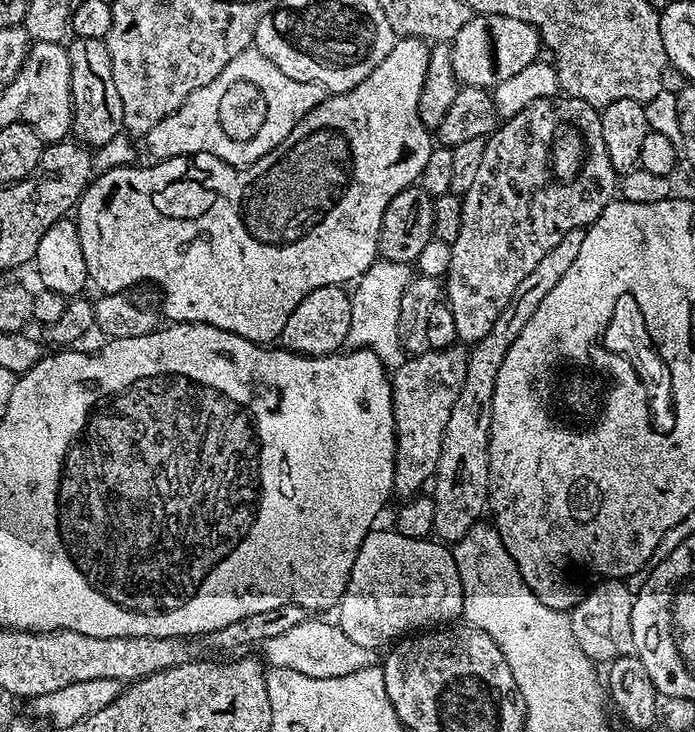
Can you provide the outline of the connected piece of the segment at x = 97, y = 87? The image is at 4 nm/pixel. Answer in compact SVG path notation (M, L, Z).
M75 37L67 45L72 75L72 132L75 139L93 149L102 147L110 138L124 132L122 98L114 87L114 74L110 66L110 50L104 40Z

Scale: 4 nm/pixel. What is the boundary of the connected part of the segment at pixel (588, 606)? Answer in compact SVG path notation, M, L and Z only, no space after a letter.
M606 578L588 594L581 597L579 603L570 610L571 629L578 646L588 658L596 664L606 664L618 657L635 655L633 634L633 602L635 595L618 578Z

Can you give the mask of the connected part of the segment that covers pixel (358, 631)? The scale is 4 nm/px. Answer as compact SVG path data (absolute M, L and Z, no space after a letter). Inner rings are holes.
M373 530L364 539L354 558L348 585L338 605L338 613L340 612L338 623L346 638L358 642L358 646L380 650L409 634L459 621L463 610L464 591L451 547L432 538L415 540L406 538L394 530L388 532Z

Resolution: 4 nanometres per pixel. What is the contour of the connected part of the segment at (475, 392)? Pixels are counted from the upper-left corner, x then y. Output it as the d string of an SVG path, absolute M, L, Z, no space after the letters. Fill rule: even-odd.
M585 229L570 230L538 266L518 286L514 298L506 302L502 314L498 314L498 322L490 326L490 334L478 343L471 345L466 366L466 382L462 382L462 390L458 394L458 402L454 402L454 410L450 410L450 422L446 422L446 430L442 434L442 454L440 465L436 468L434 499L436 502L435 535L444 542L460 540L475 524L481 523L488 503L488 467L490 466L490 438L492 437L492 399L494 386L498 378L498 370L502 366L502 358L506 358L506 350L514 346L514 338L522 334L522 326L530 322L530 314L538 310L538 302L558 286L558 281L566 270L570 270L574 258L578 258L578 250L582 250L582 238Z

